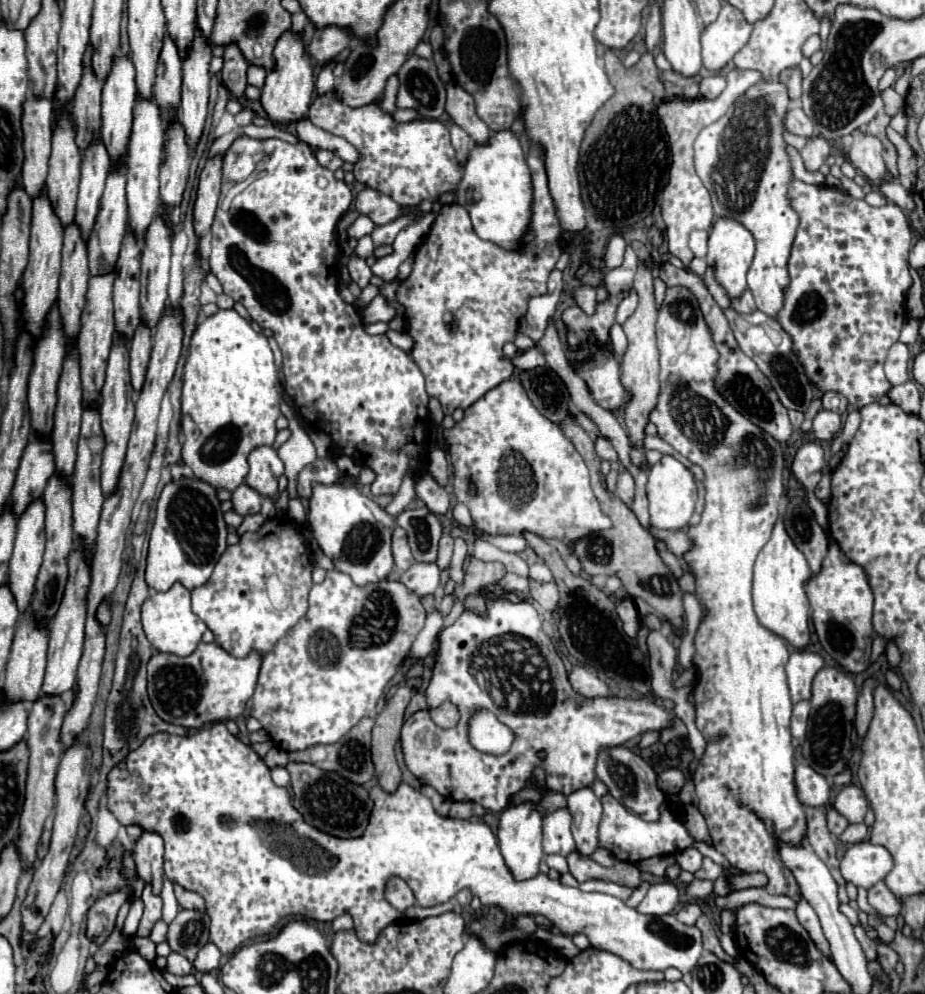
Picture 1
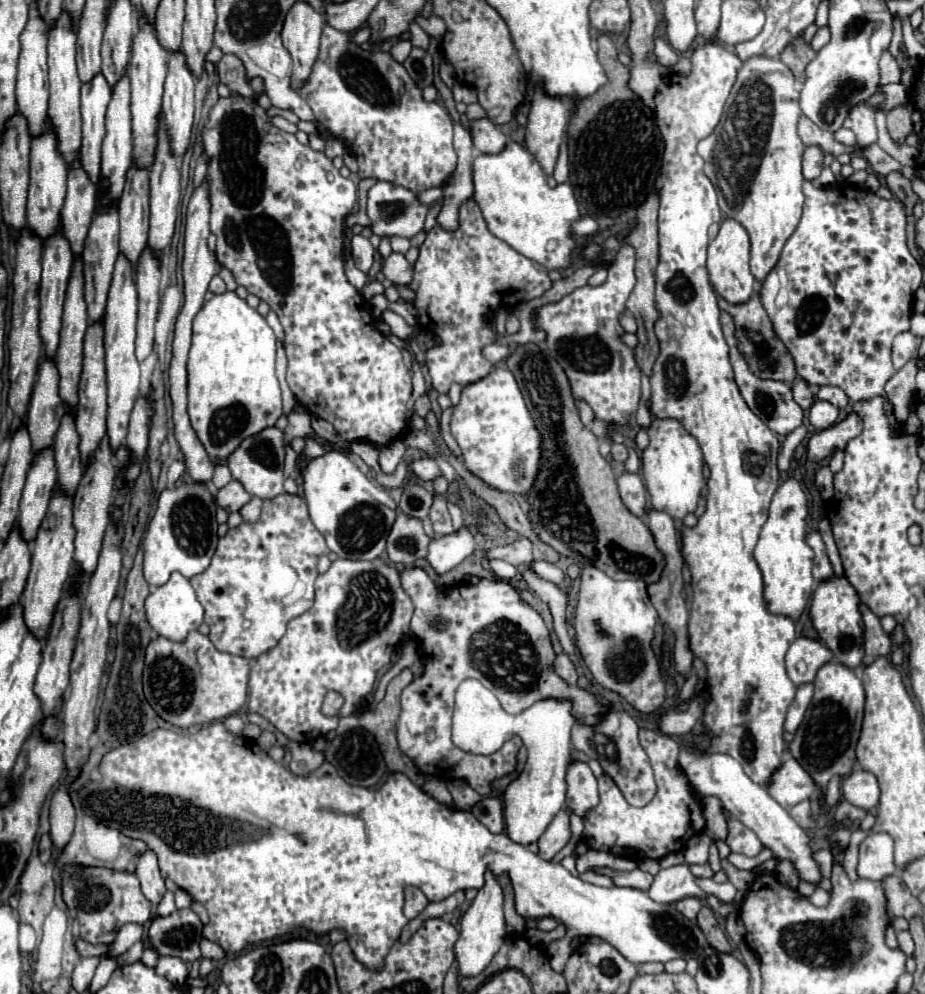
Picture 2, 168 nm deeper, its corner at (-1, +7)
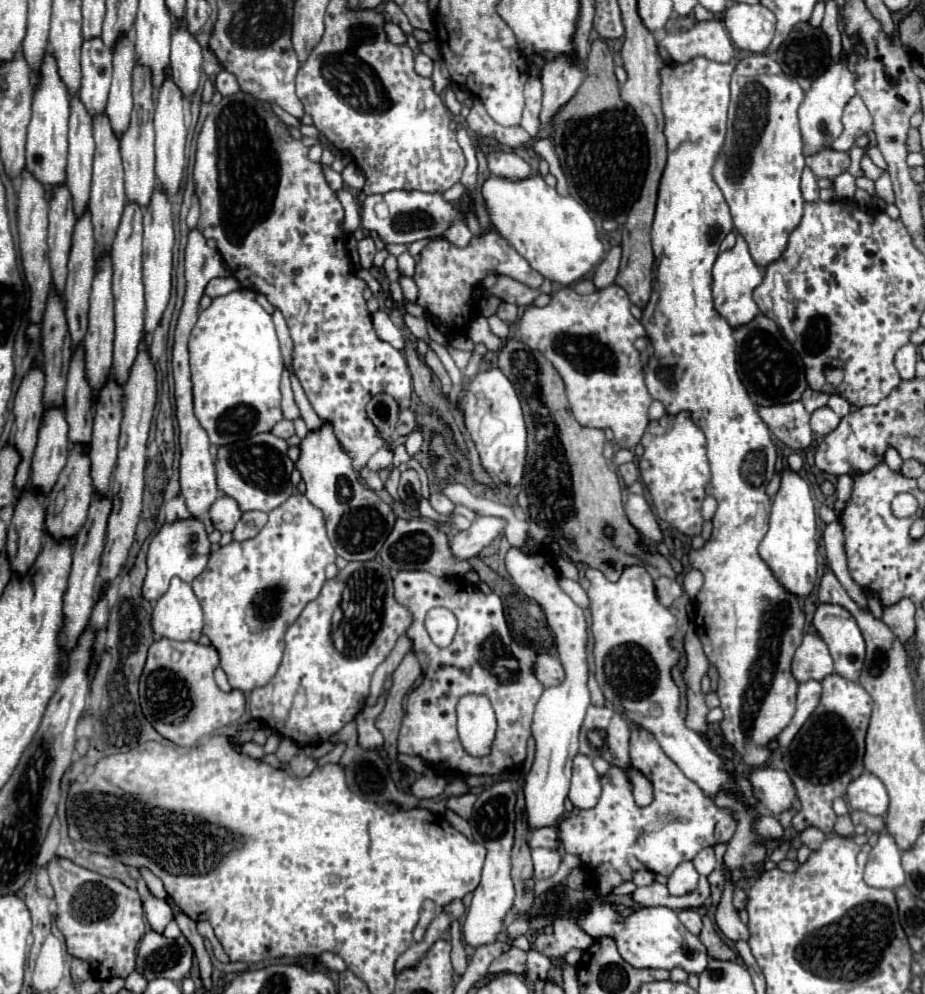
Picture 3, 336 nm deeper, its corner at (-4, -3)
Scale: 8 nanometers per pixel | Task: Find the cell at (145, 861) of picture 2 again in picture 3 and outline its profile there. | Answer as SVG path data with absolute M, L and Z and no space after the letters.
M149 896L145 902L143 902L143 910L145 910L145 918L149 922L149 926L157 932L157 934L163 934L165 926L173 920L173 910L167 902L163 900L157 900L155 896Z

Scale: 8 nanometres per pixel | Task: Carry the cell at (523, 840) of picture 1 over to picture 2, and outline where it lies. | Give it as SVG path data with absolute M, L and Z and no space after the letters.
M464 680L456 690L452 740L458 748L474 754L490 755L514 736L522 738L528 748L524 772L504 792L506 834L516 844L528 846L538 842L552 818L564 808L566 768L572 756L570 730L574 726L570 708L570 702L564 700L542 700L520 714L508 714L502 710L496 696L478 680Z

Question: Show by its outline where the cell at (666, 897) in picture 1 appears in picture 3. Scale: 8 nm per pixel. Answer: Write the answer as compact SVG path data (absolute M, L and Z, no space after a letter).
M681 862L675 868L675 872L669 876L667 888L673 896L685 896L697 888L697 880L699 880L699 874L695 866L691 862Z

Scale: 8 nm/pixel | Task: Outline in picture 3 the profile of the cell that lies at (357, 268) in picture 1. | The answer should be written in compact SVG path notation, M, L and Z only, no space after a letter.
M371 236L363 238L363 240L359 242L357 250L359 250L361 266L363 266L365 270L369 270L369 268L371 268L371 264L373 264L373 256L375 256L375 252L377 252L377 250L375 250L375 242L373 242L373 238L371 238Z

